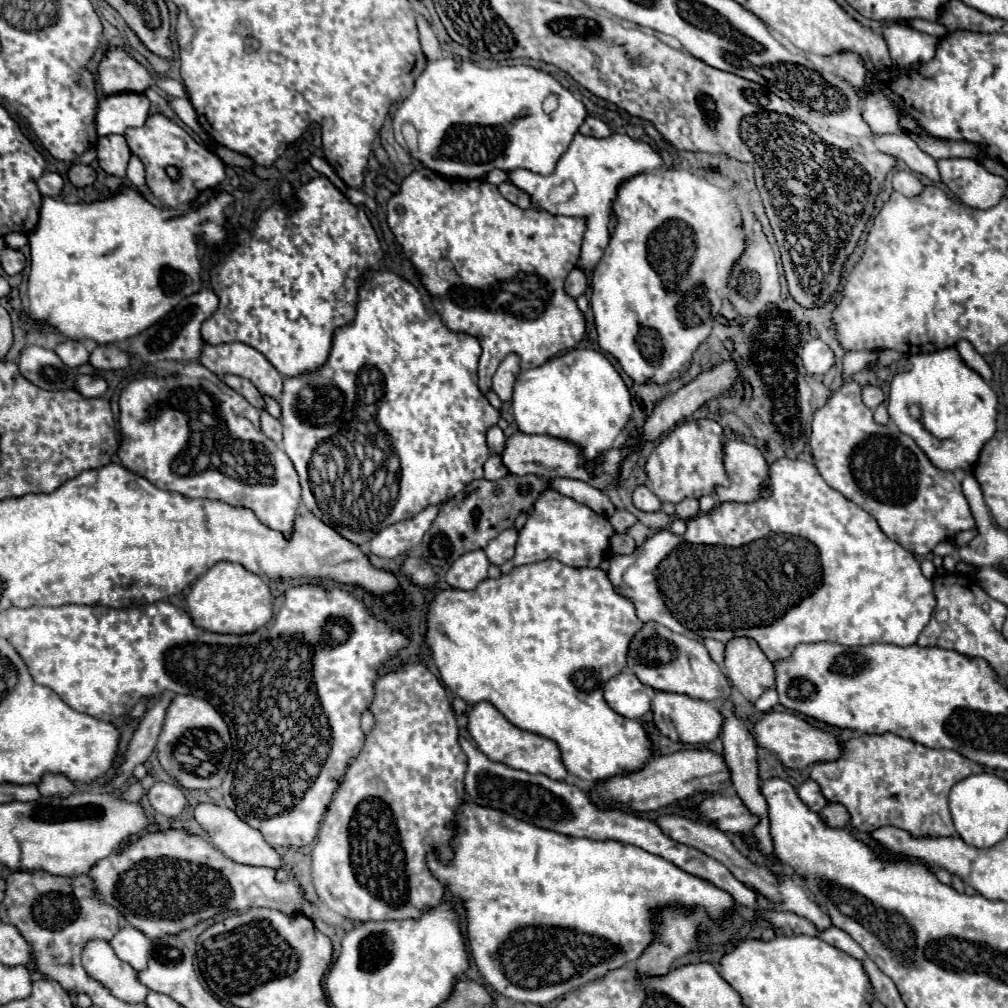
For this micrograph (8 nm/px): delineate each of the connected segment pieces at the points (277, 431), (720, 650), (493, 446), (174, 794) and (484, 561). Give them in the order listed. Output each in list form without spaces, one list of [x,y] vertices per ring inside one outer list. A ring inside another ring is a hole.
[[[262,411],[260,423],[262,423],[262,433],[268,439],[272,439],[274,443],[280,443],[282,441],[282,423],[278,419],[274,419],[268,411]]]
[[[704,639],[704,645],[706,645],[706,649],[710,651],[712,659],[714,659],[718,665],[722,665],[722,661],[724,661],[724,645],[722,645],[720,641],[716,641],[716,639]]]
[[[494,425],[494,427],[490,427],[490,429],[488,429],[488,433],[486,433],[486,441],[488,441],[490,453],[502,453],[506,437],[504,437],[502,429],[500,429],[498,425]]]
[[[158,781],[150,787],[148,801],[158,813],[162,813],[166,817],[180,815],[184,805],[186,805],[182,789],[178,785],[170,785],[170,783],[164,783],[164,781]]]
[[[472,551],[464,553],[464,557],[458,557],[450,571],[446,573],[446,583],[454,589],[474,589],[480,581],[488,579],[488,567],[490,561],[484,555],[484,551]]]

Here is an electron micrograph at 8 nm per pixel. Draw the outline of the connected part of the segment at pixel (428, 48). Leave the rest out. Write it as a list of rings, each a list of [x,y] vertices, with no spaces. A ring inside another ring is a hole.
[[[418,15],[416,17],[416,25],[418,25],[418,31],[420,31],[420,45],[422,45],[422,51],[426,55],[428,61],[436,61],[442,53],[440,53],[440,45],[438,45],[438,39],[434,37],[432,29],[430,29],[430,23]]]

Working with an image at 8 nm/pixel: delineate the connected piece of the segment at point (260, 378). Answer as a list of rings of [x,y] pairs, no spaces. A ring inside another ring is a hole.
[[[222,343],[222,345],[204,345],[200,363],[216,373],[218,377],[222,375],[238,375],[268,397],[280,399],[282,395],[282,385],[284,379],[282,375],[274,369],[274,365],[254,347],[246,343]]]

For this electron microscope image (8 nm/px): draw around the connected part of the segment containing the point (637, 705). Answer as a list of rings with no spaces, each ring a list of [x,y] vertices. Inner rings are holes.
[[[630,671],[618,673],[604,685],[604,699],[616,713],[628,719],[638,719],[650,711],[650,693]]]

